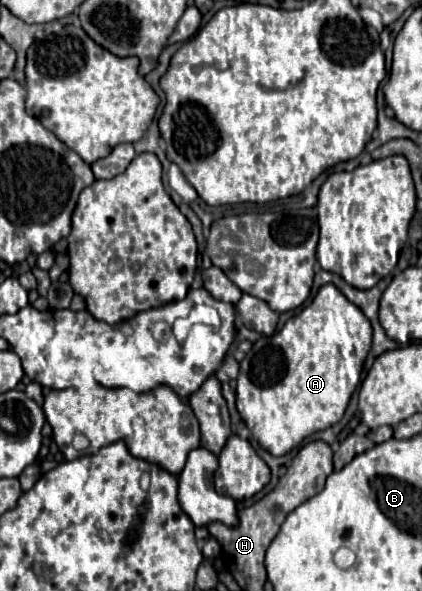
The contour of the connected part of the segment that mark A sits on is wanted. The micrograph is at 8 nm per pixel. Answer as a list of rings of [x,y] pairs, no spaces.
[[[327,283],[281,331],[253,343],[241,361],[235,393],[241,419],[263,449],[285,455],[305,437],[343,417],[371,349],[371,333],[371,323],[361,309]]]

